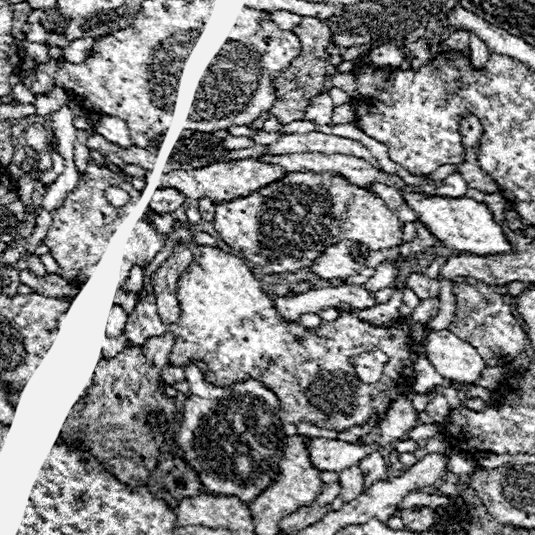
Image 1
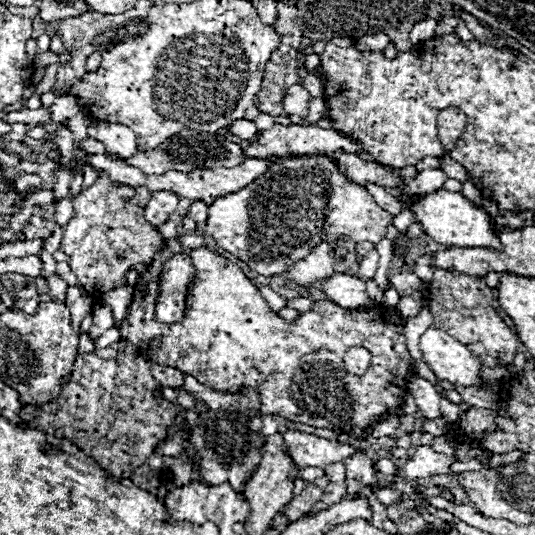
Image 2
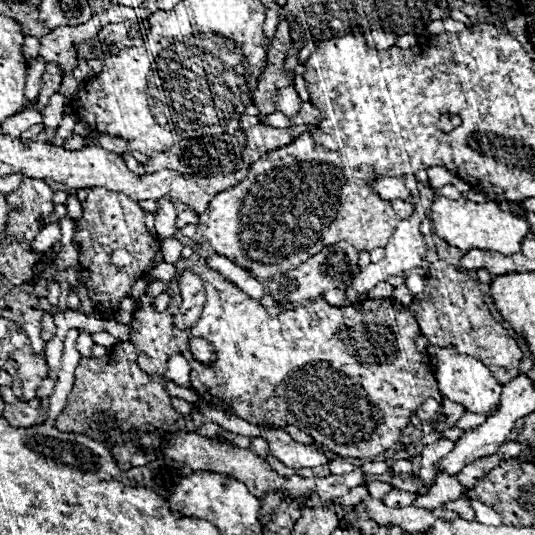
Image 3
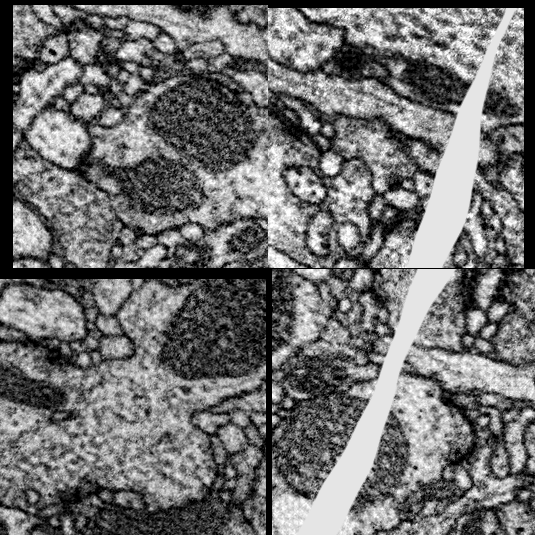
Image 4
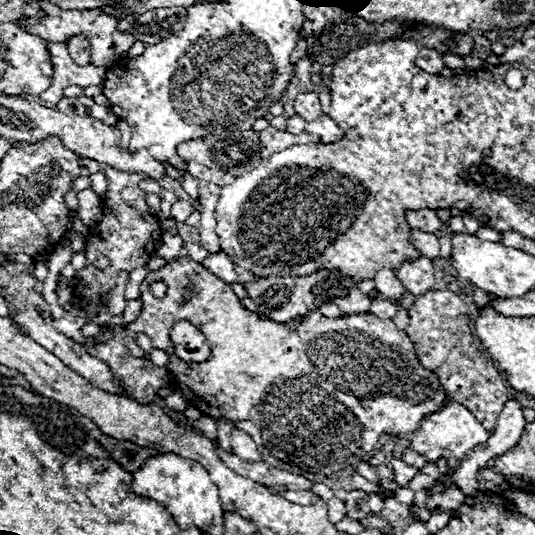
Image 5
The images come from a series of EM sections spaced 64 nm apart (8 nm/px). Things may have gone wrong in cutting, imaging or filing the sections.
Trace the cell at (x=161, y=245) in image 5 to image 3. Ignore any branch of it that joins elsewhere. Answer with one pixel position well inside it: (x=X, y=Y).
(x=171, y=248)

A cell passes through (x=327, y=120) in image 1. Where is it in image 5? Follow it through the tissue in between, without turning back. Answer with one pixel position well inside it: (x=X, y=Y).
(x=308, y=106)

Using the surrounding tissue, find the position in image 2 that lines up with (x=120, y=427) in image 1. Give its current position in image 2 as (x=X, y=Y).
(x=105, y=420)

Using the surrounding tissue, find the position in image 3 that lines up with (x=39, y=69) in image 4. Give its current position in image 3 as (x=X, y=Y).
(x=491, y=459)

